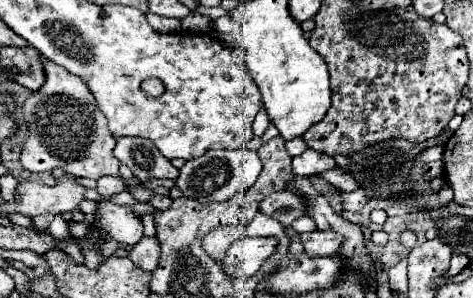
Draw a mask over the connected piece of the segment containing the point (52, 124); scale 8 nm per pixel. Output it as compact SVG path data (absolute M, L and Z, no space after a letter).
M42 59L46 83L24 103L24 117L30 123L30 137L22 151L22 165L28 171L52 171L62 167L74 177L100 179L104 175L120 177L118 159L112 155L116 139L110 137L104 113L98 109L94 95L80 77L66 73L60 65Z

